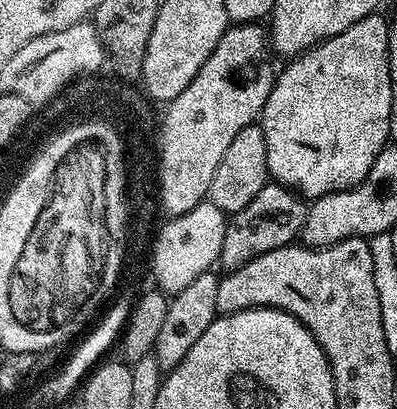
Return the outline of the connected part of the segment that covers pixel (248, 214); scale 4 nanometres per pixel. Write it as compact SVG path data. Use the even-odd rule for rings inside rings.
M268 182L243 210L236 212L227 221L219 265L224 266L225 271L230 271L268 250L293 243L306 224L308 209L307 201L293 189L277 182Z

